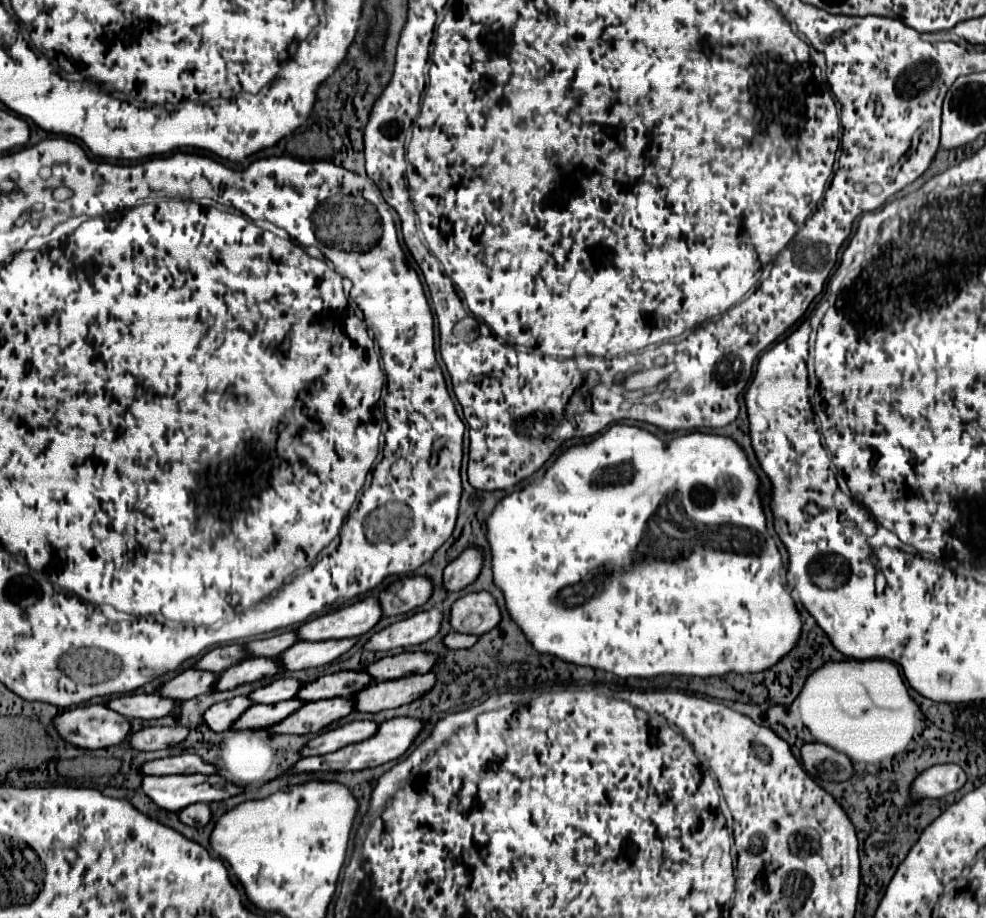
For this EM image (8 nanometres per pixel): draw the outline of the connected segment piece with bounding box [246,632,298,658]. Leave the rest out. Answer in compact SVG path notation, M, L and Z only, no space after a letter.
M284 632L284 634L272 636L272 638L248 642L246 646L250 646L250 650L254 650L254 656L272 658L272 656L280 656L284 650L288 650L296 642L298 642L298 634L296 632Z

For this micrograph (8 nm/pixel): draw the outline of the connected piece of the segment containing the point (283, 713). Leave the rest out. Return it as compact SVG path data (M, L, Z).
M300 698L294 700L286 700L286 702L278 702L278 704L254 704L250 710L246 710L246 714L242 714L242 718L238 718L238 722L234 724L232 730L260 730L260 728L270 728L278 722L282 722L284 718L288 718L290 714L294 714L294 710L298 710L304 702Z

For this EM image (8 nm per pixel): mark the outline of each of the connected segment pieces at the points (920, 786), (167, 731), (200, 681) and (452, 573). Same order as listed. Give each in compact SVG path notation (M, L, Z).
M938 764L924 770L912 784L912 800L942 798L966 784L966 772L958 764Z
M164 726L164 728L142 728L140 732L132 734L128 738L128 742L136 750L150 752L150 750L162 750L162 748L168 748L168 746L176 746L188 734L190 734L190 730L184 728L184 726L174 726L174 728L168 728L168 726Z
M184 670L182 674L178 674L176 678L172 678L162 686L162 694L170 694L172 698L182 698L182 702L192 700L196 696L214 692L216 680L218 674L208 670Z
M466 548L454 562L444 570L444 588L448 592L458 592L472 584L484 564L484 552L478 548Z

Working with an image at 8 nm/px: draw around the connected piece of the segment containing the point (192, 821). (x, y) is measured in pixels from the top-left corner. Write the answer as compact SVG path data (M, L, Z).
M192 804L184 810L180 810L180 820L194 828L206 826L210 822L210 818L212 818L212 810L208 804Z

